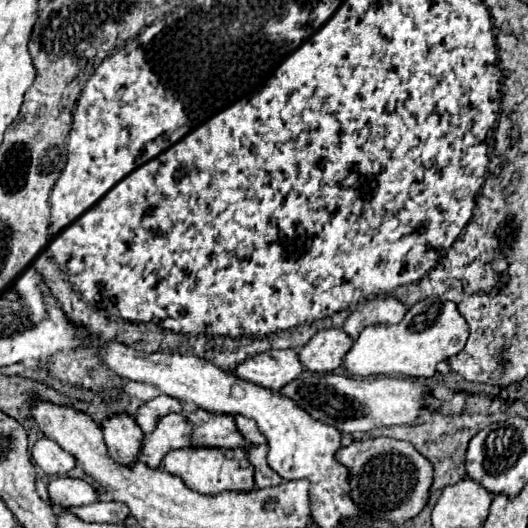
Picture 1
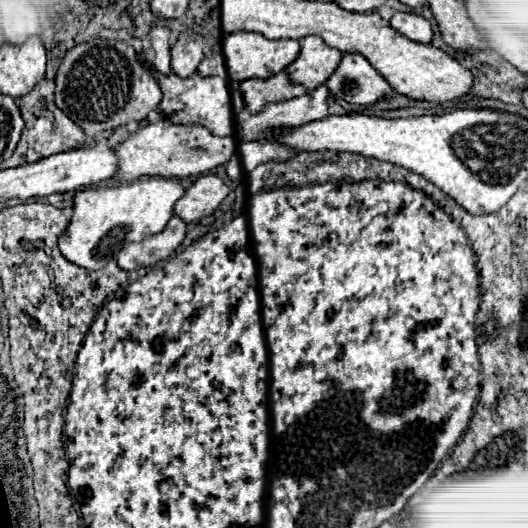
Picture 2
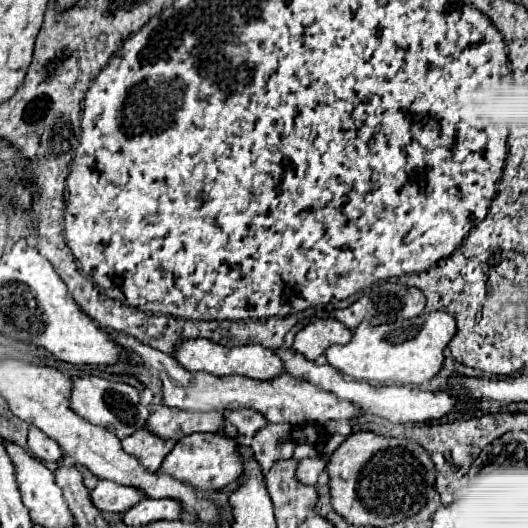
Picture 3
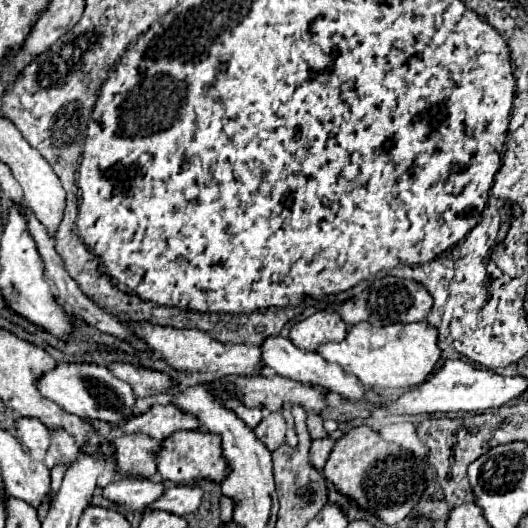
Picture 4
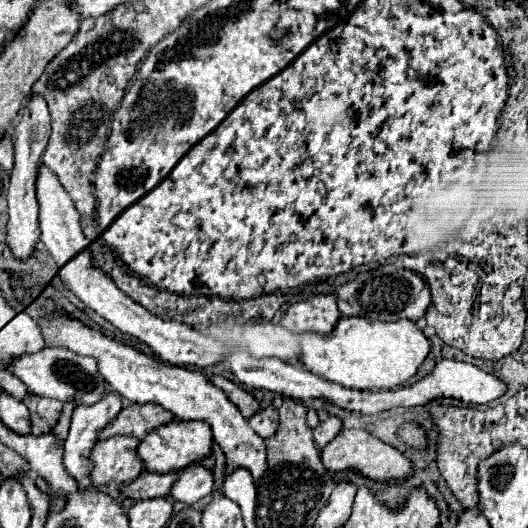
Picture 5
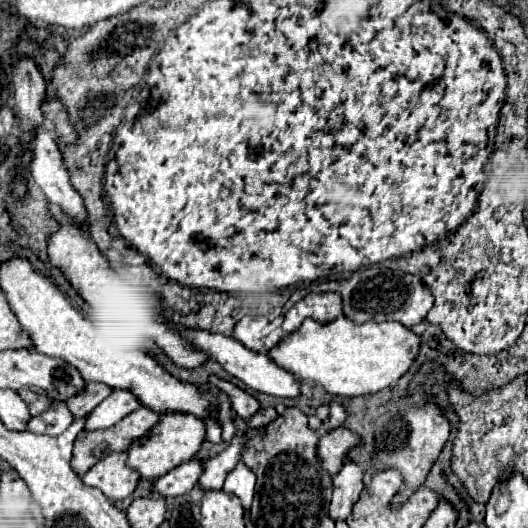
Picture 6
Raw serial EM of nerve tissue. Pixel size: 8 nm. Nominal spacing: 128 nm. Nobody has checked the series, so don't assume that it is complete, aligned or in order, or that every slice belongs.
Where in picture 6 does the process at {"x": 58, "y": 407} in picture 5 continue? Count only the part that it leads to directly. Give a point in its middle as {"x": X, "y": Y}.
{"x": 37, "y": 404}

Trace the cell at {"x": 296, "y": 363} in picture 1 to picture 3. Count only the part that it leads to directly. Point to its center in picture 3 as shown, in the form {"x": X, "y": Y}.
{"x": 258, "y": 363}

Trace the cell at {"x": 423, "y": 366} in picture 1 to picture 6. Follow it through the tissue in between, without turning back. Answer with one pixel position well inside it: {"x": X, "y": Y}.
{"x": 364, "y": 359}

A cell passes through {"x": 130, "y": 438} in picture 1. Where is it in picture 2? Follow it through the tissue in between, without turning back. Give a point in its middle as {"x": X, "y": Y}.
{"x": 355, "y": 81}

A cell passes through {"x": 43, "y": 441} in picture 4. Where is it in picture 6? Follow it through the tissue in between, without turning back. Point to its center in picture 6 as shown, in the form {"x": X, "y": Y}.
{"x": 15, "y": 416}

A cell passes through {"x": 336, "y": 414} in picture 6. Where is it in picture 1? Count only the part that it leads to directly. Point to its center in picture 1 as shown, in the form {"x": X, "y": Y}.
{"x": 163, "y": 503}

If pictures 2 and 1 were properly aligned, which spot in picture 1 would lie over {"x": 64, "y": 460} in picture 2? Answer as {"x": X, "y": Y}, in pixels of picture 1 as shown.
{"x": 506, "y": 120}

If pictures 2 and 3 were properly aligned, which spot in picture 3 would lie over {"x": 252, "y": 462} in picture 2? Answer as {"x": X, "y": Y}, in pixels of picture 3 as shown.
{"x": 342, "y": 79}

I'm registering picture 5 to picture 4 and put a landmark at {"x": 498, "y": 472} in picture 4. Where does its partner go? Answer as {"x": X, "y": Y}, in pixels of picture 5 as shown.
{"x": 497, "y": 471}

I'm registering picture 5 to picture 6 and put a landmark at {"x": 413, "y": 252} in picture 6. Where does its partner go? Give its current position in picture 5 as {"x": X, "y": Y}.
{"x": 409, "y": 247}

